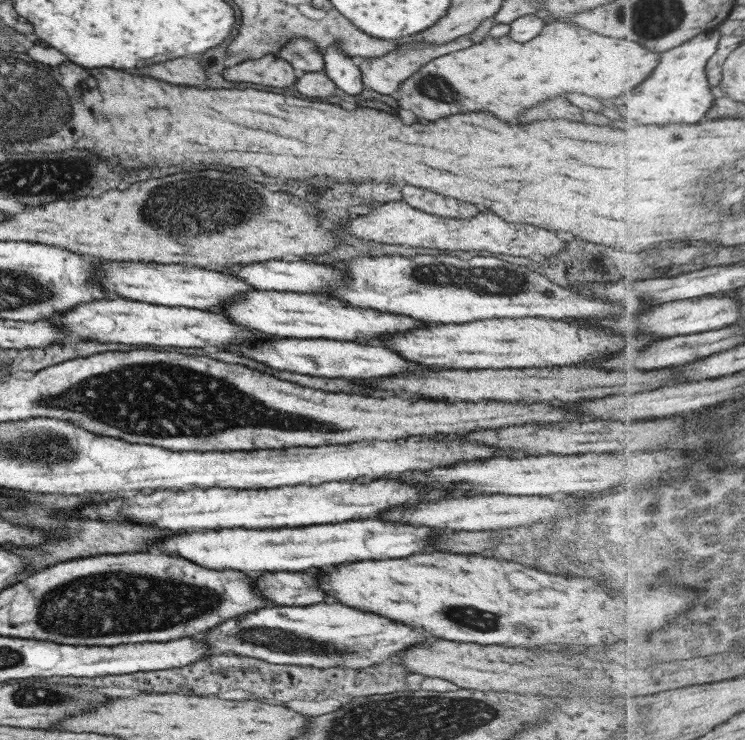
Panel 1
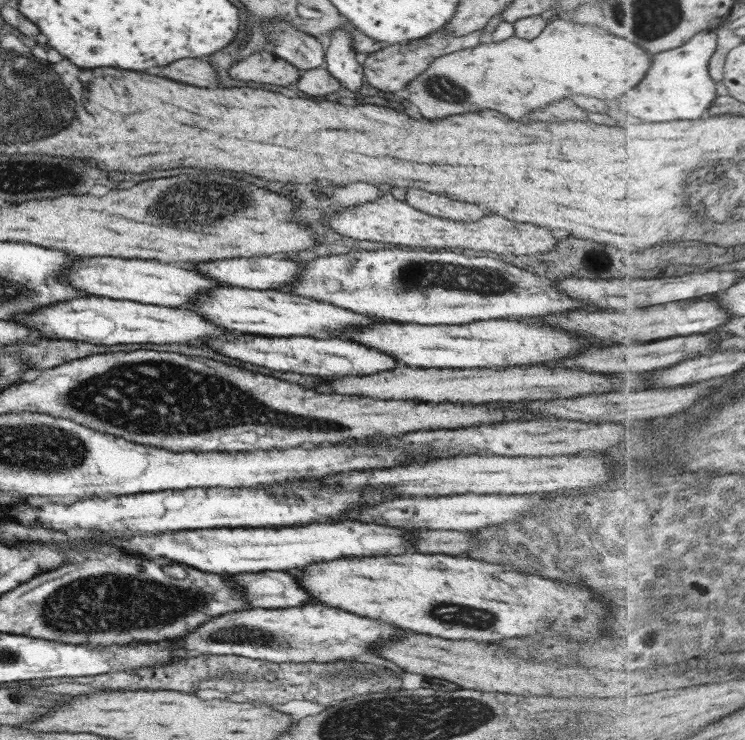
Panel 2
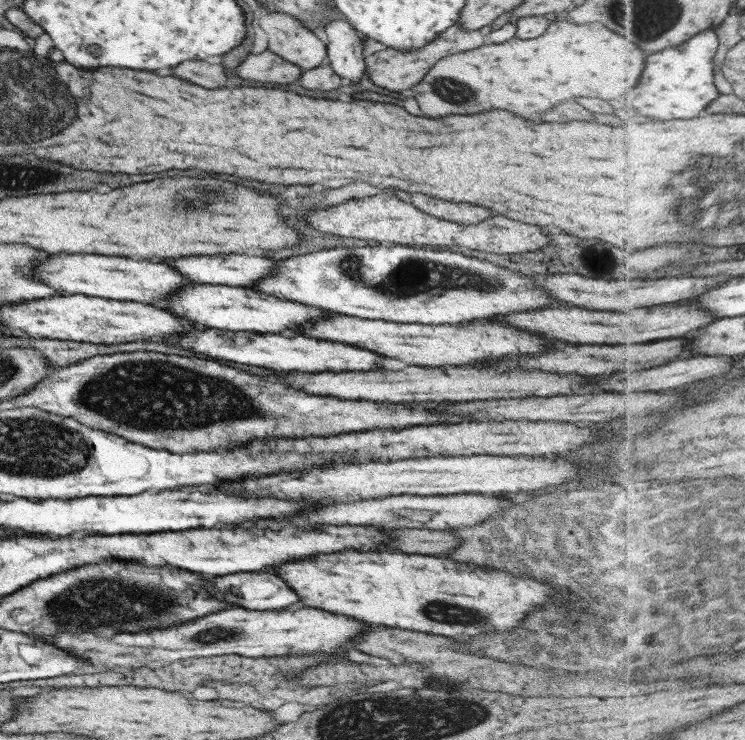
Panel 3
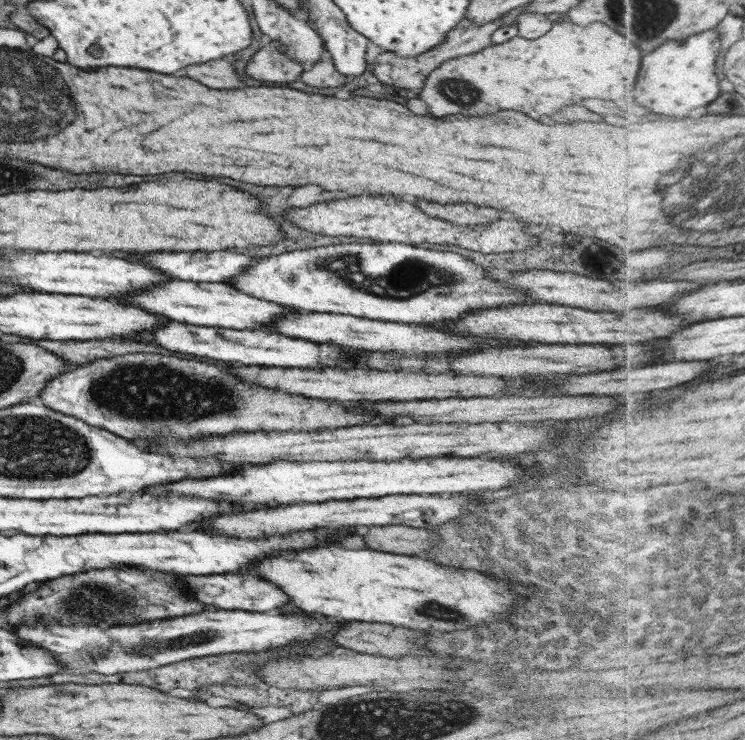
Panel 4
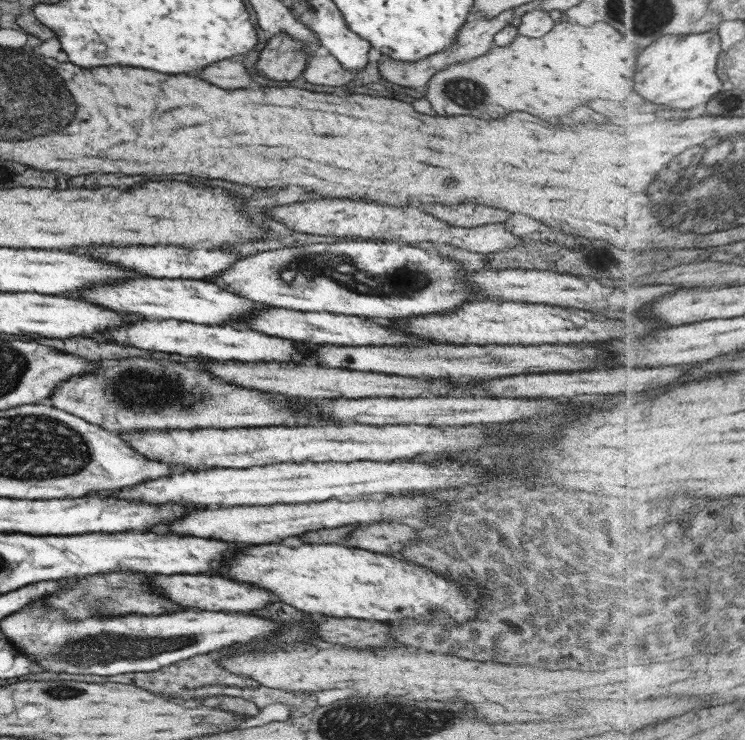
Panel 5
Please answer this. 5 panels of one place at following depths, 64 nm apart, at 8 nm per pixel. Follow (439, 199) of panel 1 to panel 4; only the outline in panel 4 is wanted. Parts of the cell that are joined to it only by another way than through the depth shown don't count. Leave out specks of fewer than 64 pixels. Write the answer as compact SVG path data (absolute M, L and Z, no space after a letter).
M414 202L419 210L434 218L461 226L471 226L494 222L500 218L498 210L480 208L474 204L436 204L436 202Z

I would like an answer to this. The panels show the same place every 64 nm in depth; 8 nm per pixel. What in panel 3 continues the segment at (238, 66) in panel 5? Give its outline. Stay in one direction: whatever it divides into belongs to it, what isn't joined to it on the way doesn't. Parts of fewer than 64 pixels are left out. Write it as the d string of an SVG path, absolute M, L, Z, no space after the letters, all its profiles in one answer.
M182 62L182 66L176 66L174 76L190 80L194 84L200 84L204 88L222 88L228 82L226 70L222 64L216 62Z

